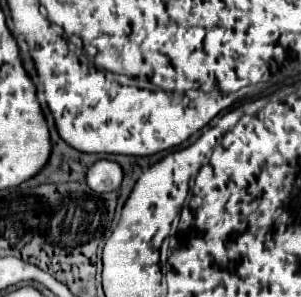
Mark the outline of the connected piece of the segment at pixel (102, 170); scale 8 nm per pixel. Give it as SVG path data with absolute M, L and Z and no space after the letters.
M101 159L87 171L87 185L95 193L109 193L119 189L123 179L123 171L115 161Z

